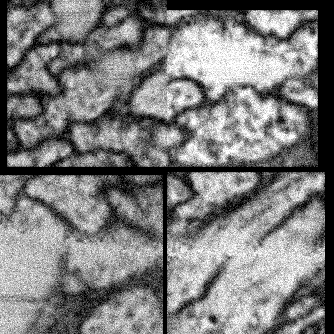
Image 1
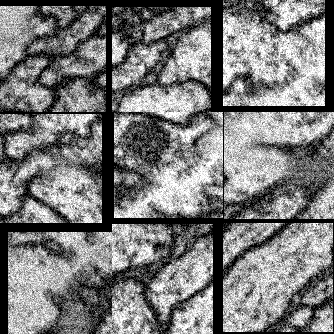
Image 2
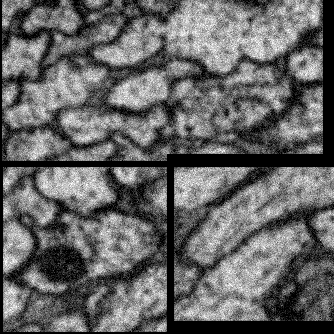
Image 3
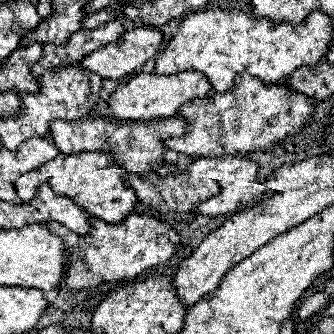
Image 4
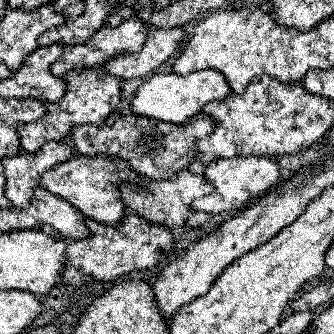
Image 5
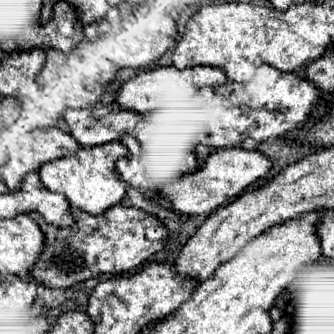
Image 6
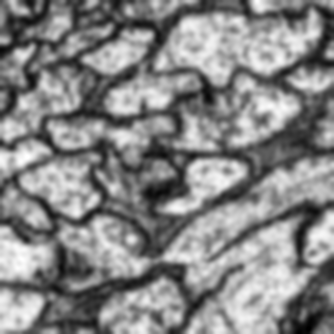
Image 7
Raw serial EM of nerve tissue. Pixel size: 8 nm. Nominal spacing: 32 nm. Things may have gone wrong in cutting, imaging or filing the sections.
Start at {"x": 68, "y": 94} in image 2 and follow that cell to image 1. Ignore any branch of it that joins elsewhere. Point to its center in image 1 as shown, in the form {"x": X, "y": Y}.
{"x": 88, "y": 93}

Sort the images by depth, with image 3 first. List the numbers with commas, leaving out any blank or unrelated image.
3, 6, 7, 4, 1, 5, 2

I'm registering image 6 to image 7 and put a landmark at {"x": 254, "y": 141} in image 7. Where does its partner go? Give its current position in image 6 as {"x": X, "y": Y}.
{"x": 278, "y": 135}

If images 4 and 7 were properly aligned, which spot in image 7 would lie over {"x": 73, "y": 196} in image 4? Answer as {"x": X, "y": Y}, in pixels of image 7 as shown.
{"x": 42, "y": 195}

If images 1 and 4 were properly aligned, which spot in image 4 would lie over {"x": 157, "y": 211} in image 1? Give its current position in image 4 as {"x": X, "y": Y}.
{"x": 182, "y": 204}

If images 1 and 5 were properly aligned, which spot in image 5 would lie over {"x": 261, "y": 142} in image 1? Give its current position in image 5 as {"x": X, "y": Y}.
{"x": 284, "y": 133}

